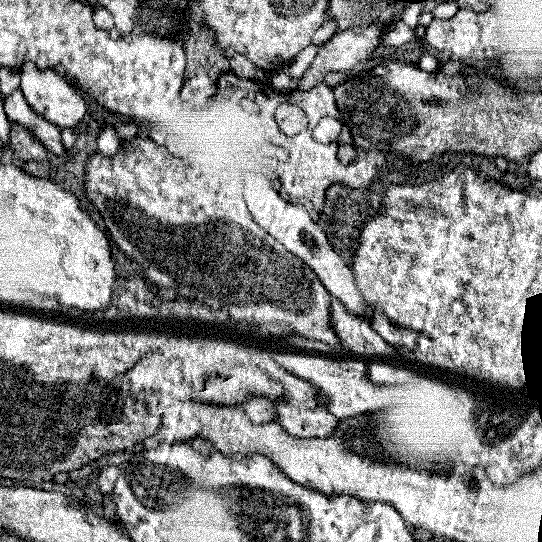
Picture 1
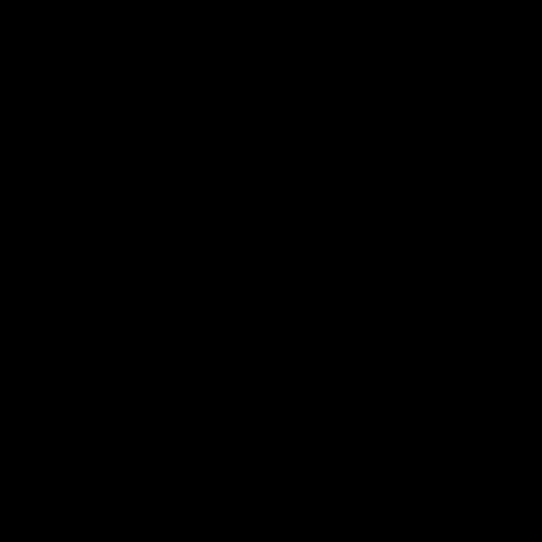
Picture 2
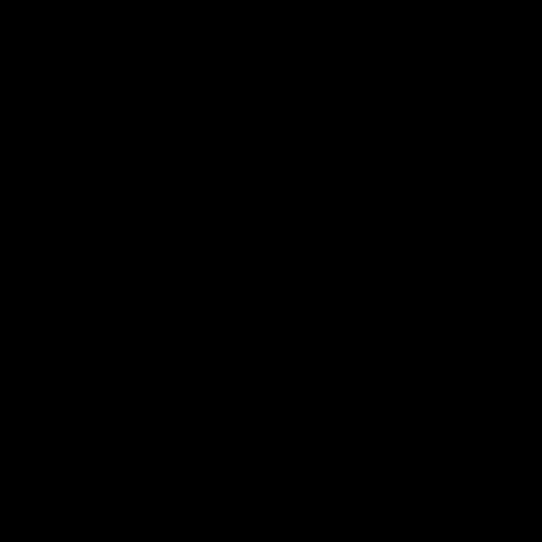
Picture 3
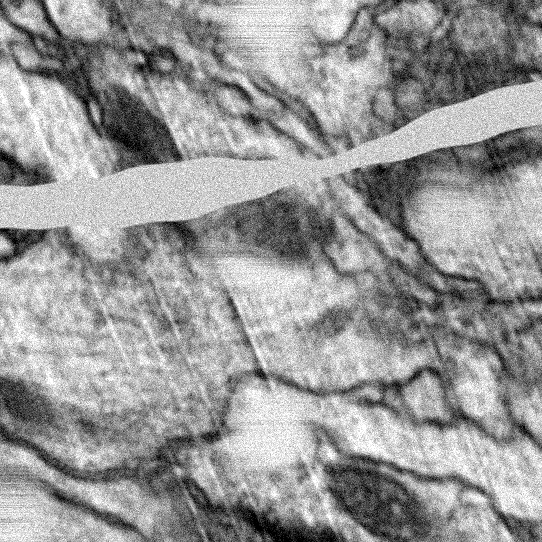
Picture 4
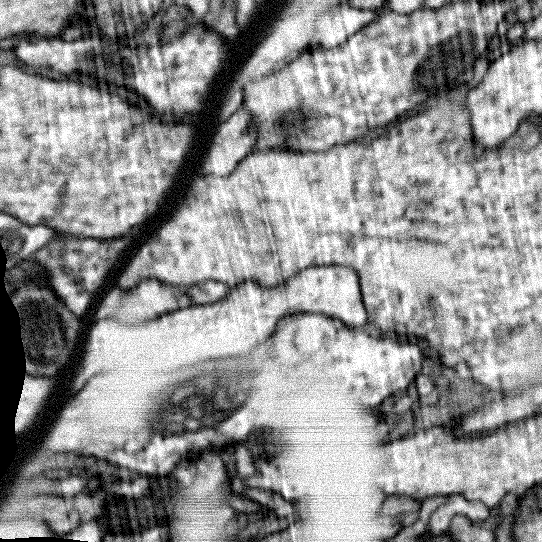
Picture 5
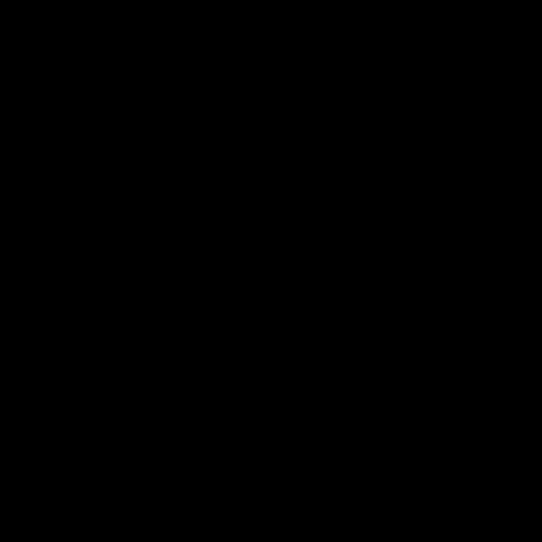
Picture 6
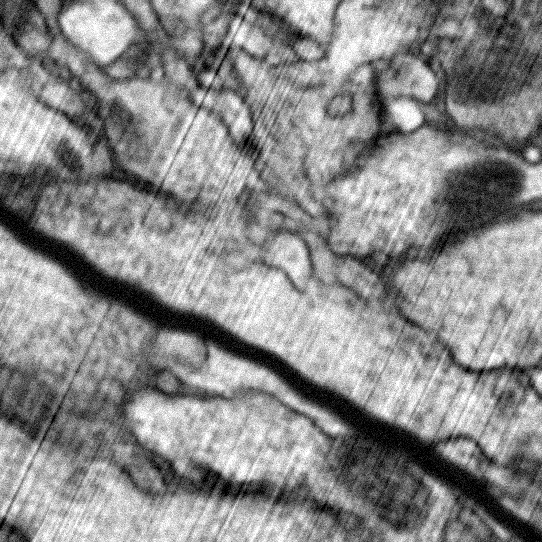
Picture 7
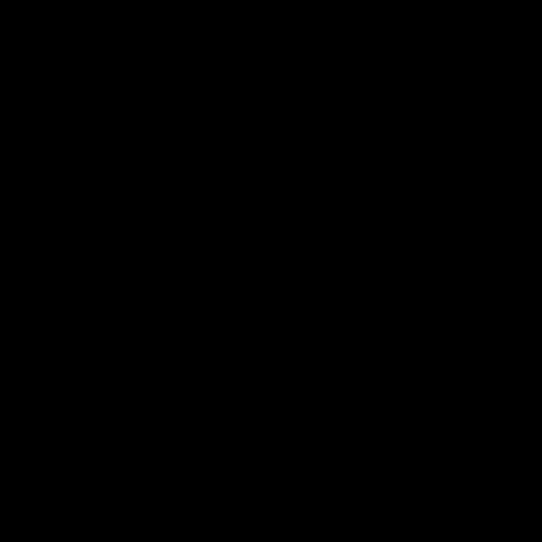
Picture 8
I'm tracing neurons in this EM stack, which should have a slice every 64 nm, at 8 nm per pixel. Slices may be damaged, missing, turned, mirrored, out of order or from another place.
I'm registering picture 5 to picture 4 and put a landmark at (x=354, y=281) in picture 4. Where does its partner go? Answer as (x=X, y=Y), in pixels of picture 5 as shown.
(x=212, y=183)

